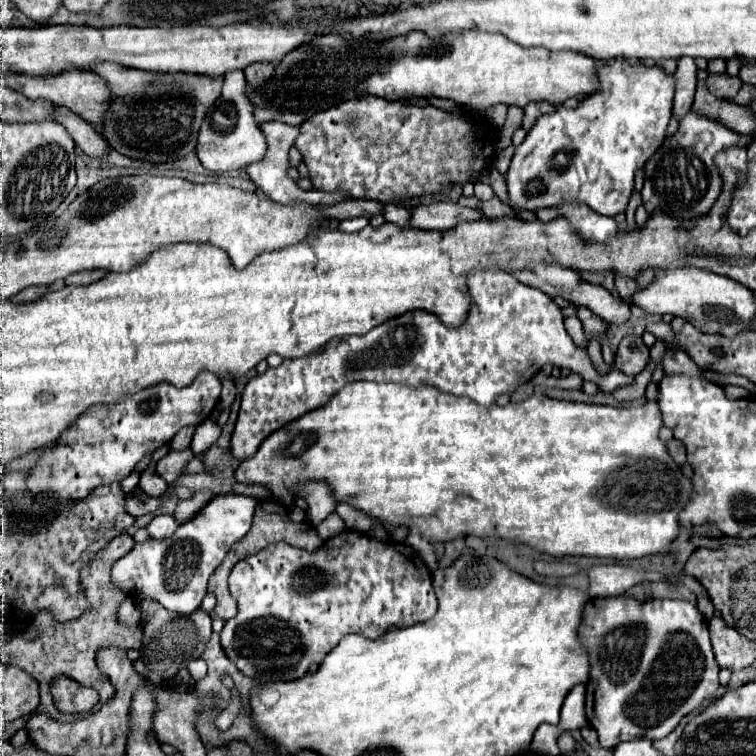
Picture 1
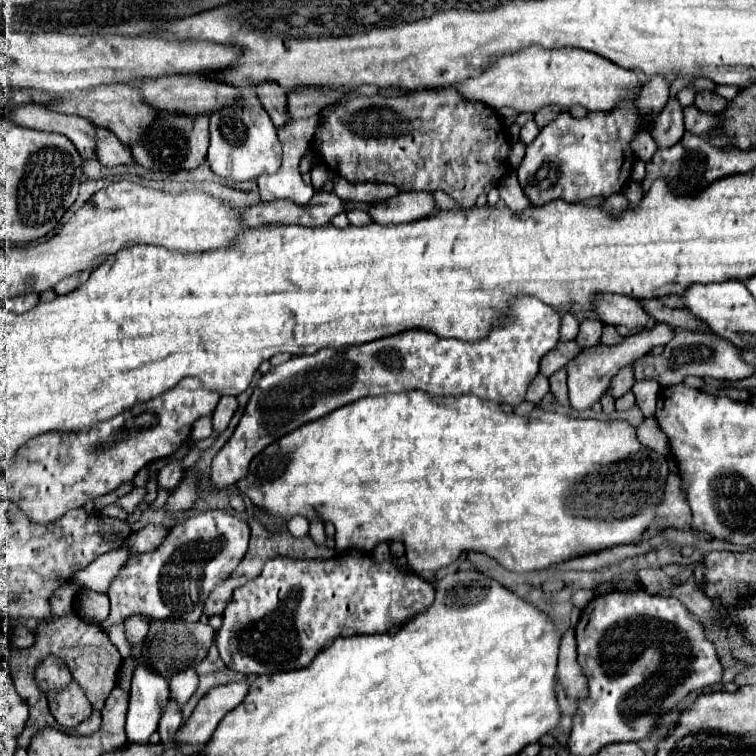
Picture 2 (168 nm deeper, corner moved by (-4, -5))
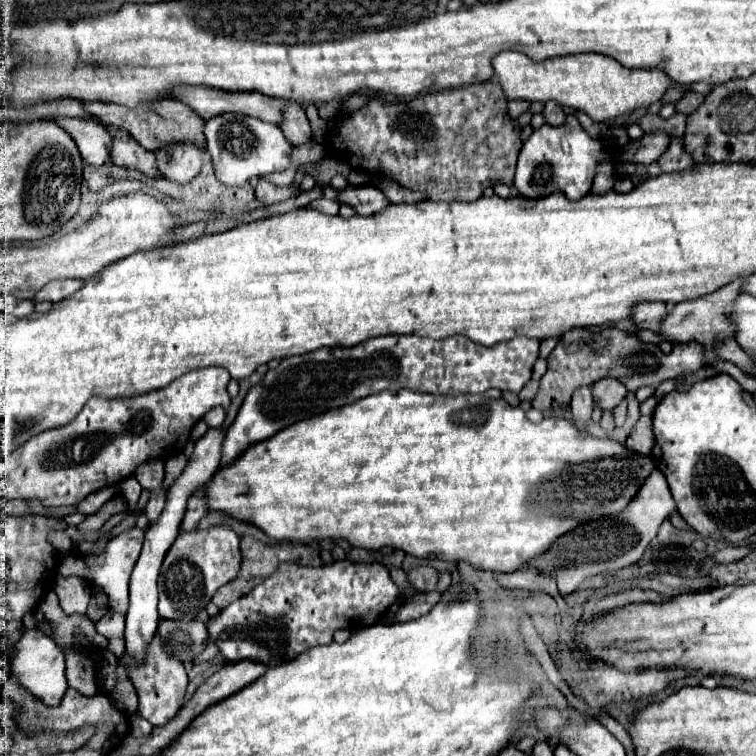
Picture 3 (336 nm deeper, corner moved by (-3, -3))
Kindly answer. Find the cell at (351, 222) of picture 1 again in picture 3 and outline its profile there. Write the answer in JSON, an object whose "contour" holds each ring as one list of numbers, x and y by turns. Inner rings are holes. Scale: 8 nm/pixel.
{"contour":[[322,197,322,199,312,201,308,207,310,207,310,209,316,209,316,211,320,211,320,213,326,213,326,215,338,215,338,207,340,207,340,203]]}

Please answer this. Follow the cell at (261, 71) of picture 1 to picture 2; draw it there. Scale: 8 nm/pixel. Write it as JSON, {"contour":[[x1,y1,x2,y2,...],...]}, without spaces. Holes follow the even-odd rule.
{"contour":[[261,81,255,85,255,93,261,101,261,105,265,107,265,111,269,113,271,121,275,127,281,127,289,121,287,117,287,89,283,89,281,85,277,85,275,81]]}

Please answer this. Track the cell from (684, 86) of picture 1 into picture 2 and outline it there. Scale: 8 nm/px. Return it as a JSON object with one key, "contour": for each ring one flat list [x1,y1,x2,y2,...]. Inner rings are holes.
{"contour":[[671,97,663,111,657,115,651,127,651,135,657,141,657,145,663,147,673,147,677,141,681,141,685,133,685,117,683,117,683,107,677,97]]}

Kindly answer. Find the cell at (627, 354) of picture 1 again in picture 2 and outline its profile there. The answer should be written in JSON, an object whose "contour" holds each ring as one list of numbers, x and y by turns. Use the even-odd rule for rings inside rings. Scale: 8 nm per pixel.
{"contour":[[627,365,627,367,619,369,619,373,613,377,613,381,609,385,609,393,613,397,621,397,627,391,631,391,633,381,635,381,635,377,633,377,633,365]]}

